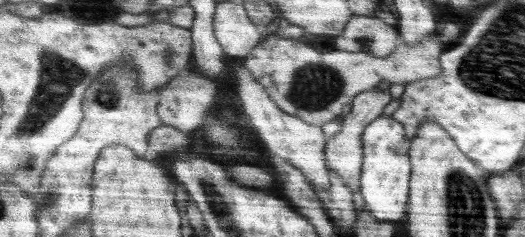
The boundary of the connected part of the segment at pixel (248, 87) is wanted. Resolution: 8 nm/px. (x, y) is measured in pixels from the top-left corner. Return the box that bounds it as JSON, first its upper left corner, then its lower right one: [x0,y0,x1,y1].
[229,58,330,190]

